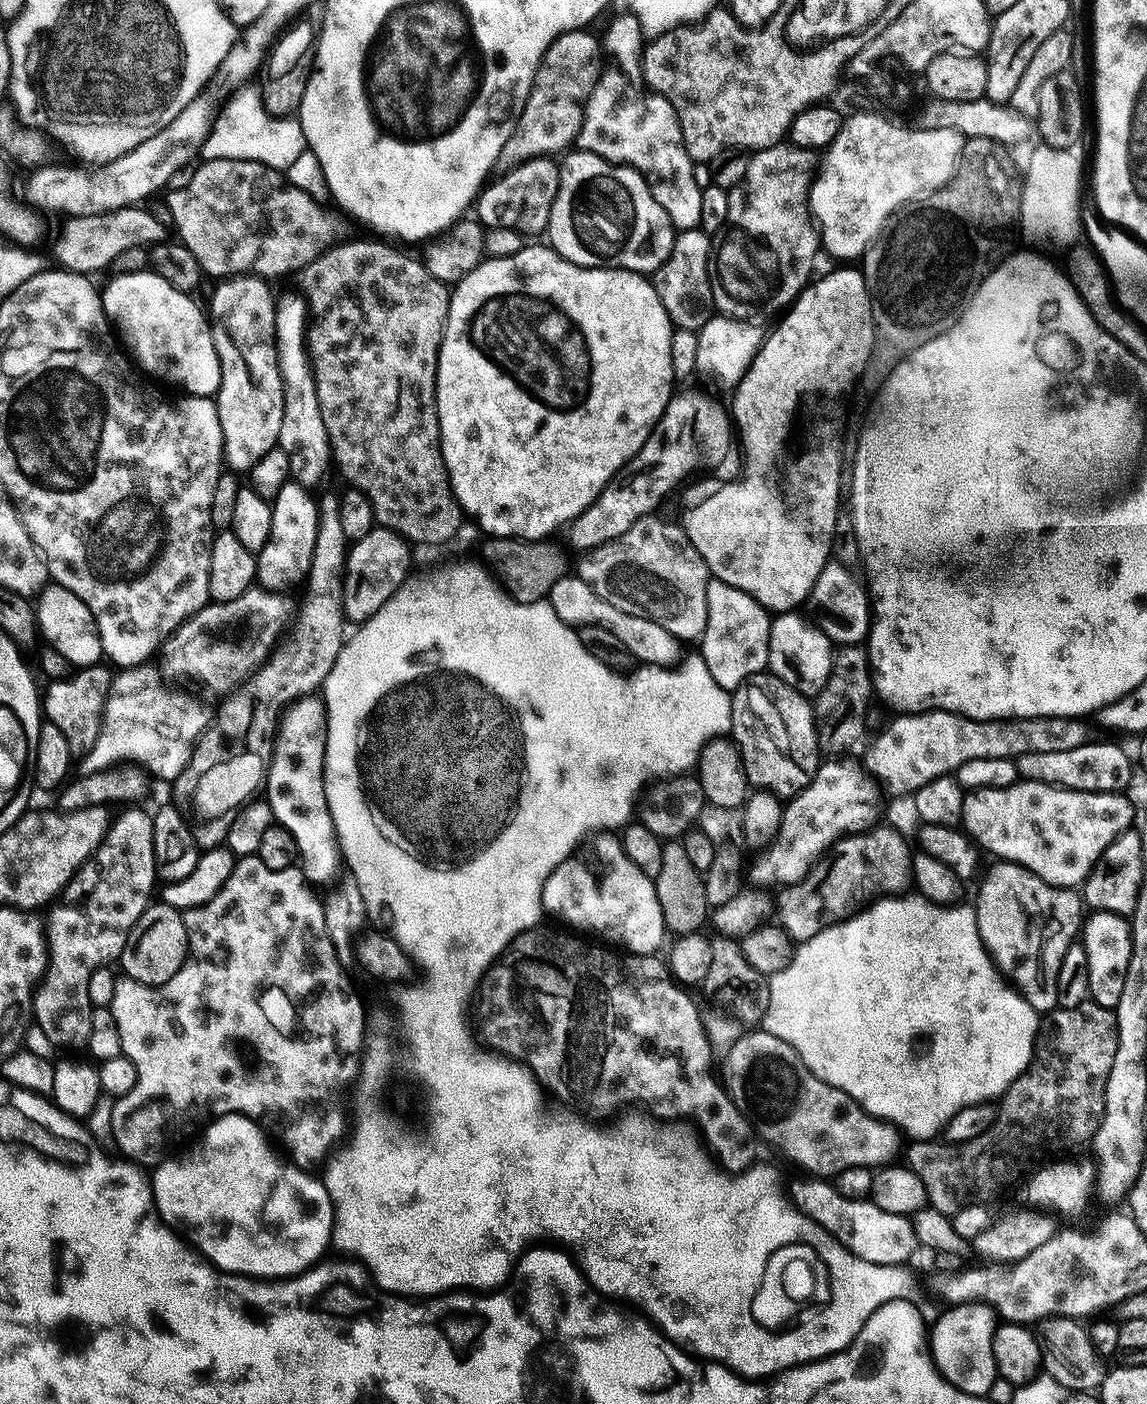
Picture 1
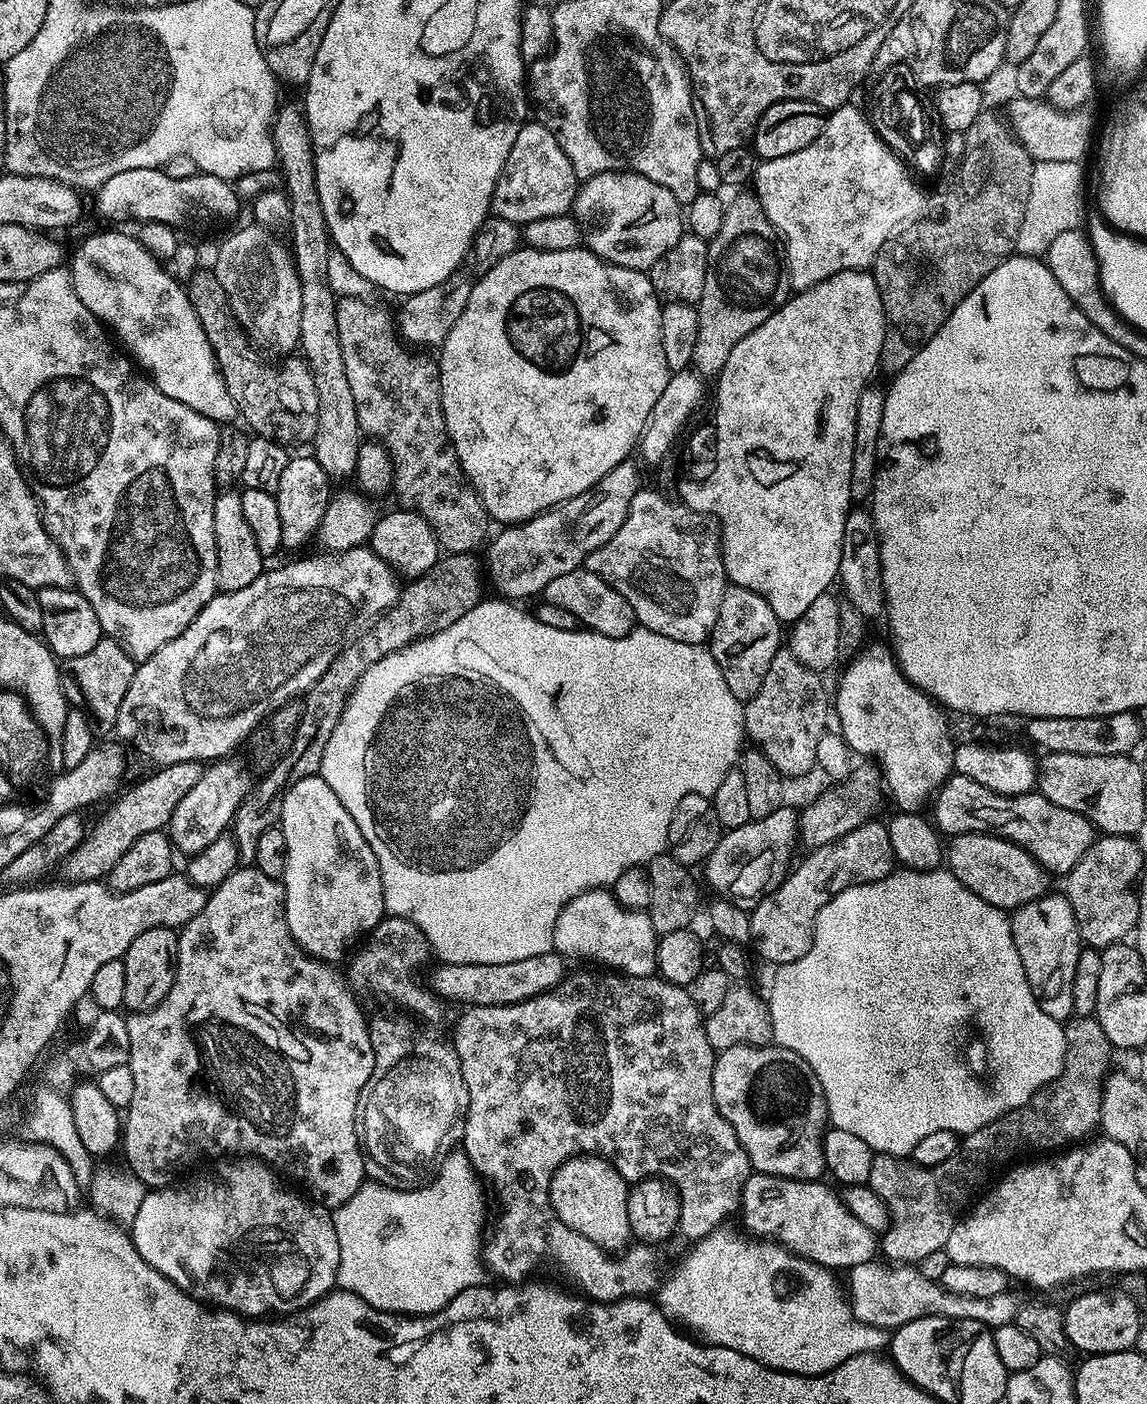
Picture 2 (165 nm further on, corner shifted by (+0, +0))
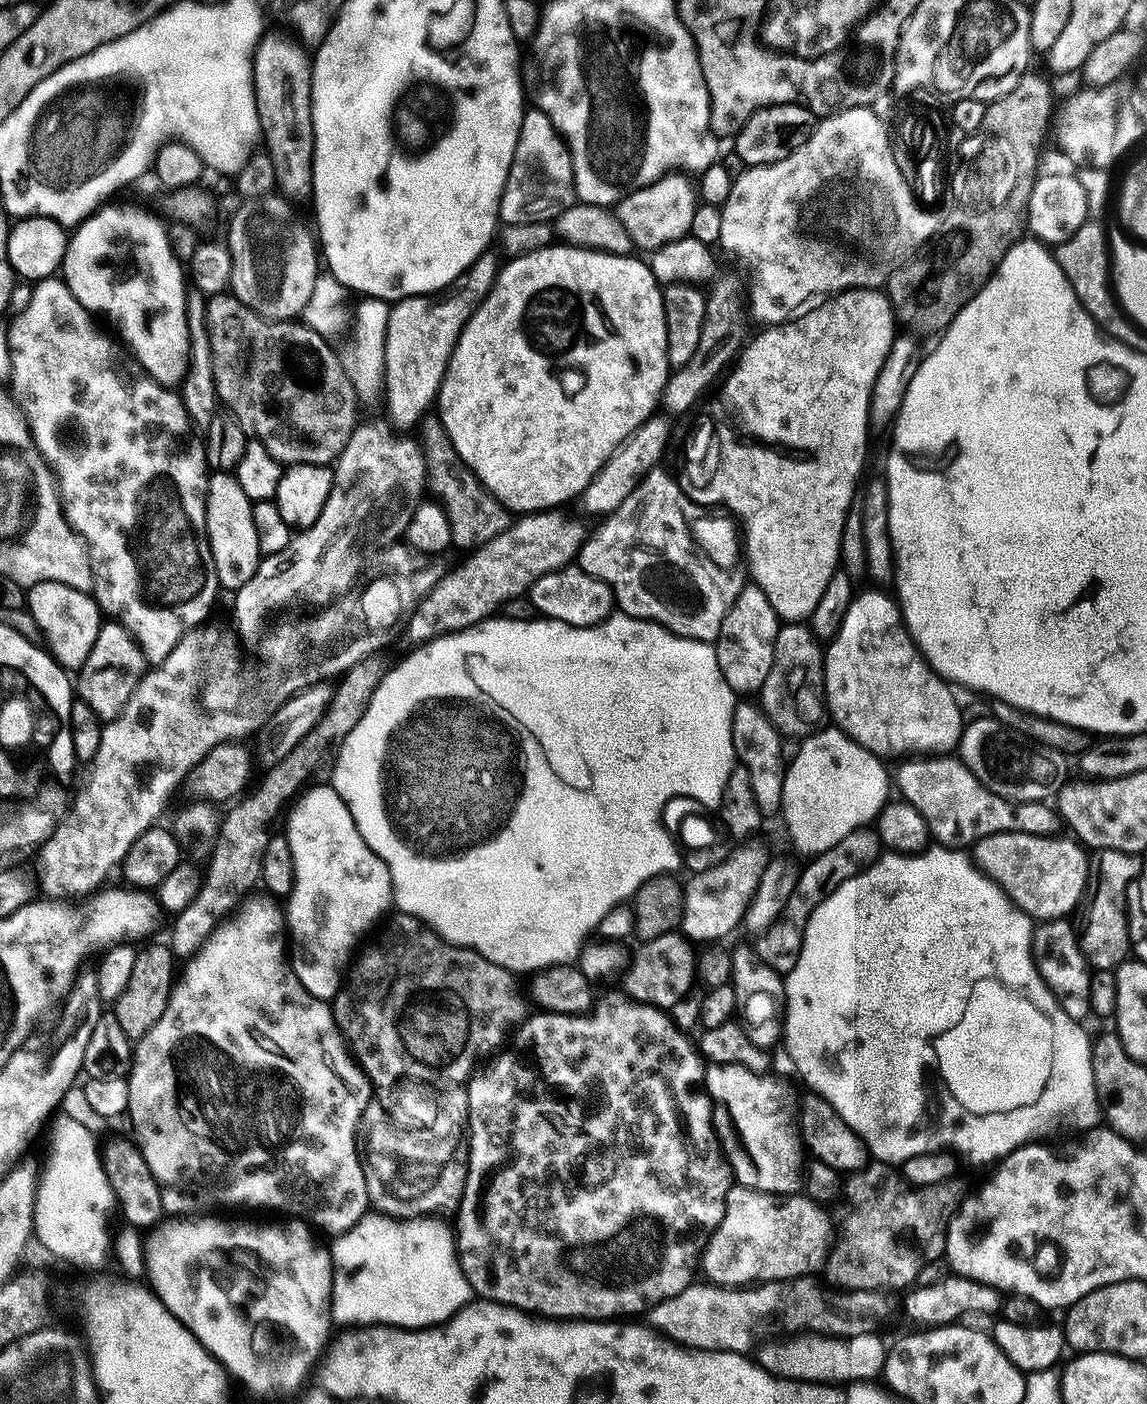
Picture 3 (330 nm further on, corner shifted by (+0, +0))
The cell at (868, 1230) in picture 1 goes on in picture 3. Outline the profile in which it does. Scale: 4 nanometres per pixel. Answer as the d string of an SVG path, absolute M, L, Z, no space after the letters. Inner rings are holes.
M733 1186L724 1199L724 1217L702 1253L702 1272L709 1281L721 1286L752 1286L757 1282L787 1280L811 1276L825 1267L834 1248L832 1220L821 1205L807 1194L781 1196L779 1192L759 1192L753 1188Z

